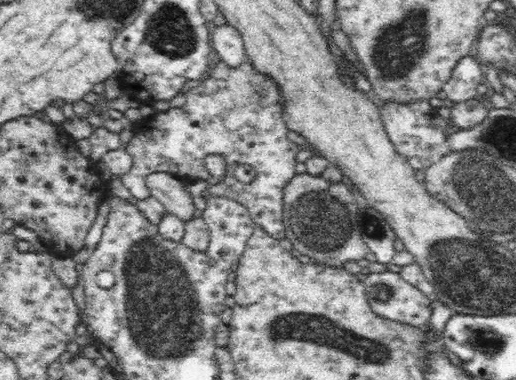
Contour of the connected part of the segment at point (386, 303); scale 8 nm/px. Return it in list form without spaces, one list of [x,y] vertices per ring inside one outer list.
[[[388,271],[370,273],[368,276],[363,277],[363,282],[366,285],[367,299],[375,314],[398,323],[415,326],[419,329],[430,325],[432,300],[426,294],[423,294],[417,286],[406,282],[400,274]]]

